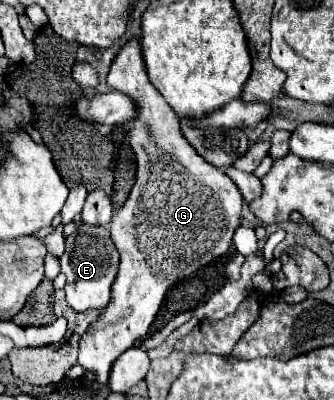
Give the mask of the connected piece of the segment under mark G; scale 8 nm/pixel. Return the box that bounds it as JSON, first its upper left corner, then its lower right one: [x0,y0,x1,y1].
[78,40,242,384]

